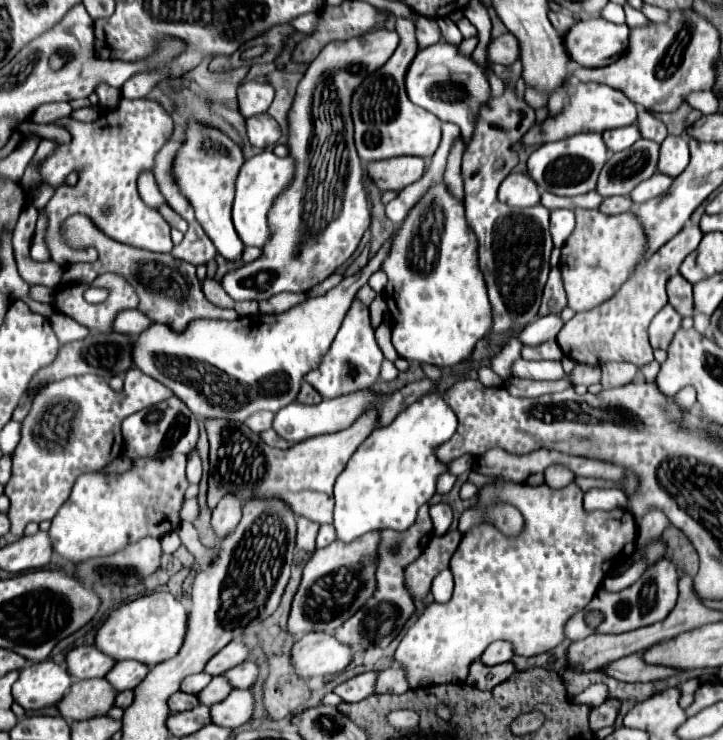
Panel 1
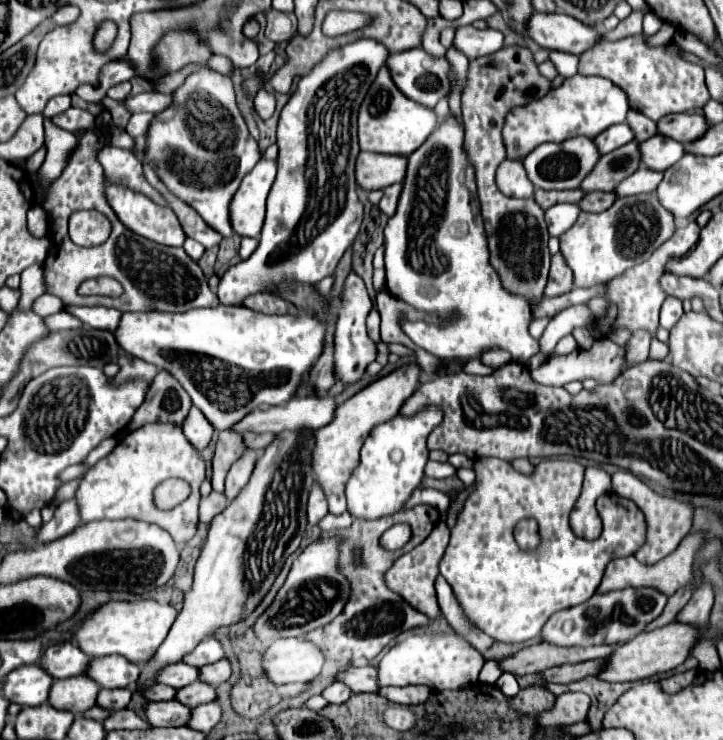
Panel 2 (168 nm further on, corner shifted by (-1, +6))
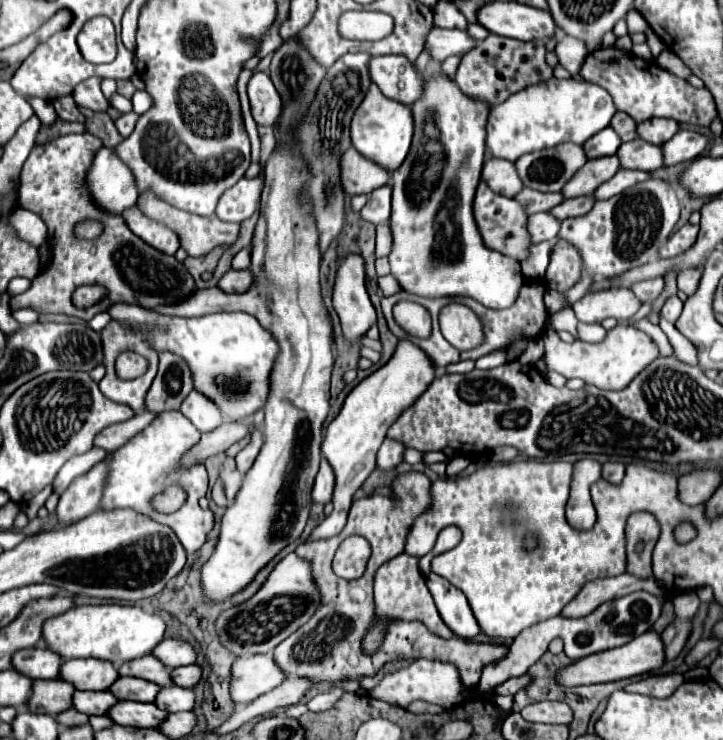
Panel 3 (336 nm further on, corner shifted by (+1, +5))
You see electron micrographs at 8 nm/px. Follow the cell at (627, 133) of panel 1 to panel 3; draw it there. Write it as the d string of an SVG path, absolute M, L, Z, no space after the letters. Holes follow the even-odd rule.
M612 127L602 129L600 133L596 133L594 137L590 137L582 147L588 159L598 159L598 157L606 157L606 155L614 155L620 147L620 139L616 135L616 131Z

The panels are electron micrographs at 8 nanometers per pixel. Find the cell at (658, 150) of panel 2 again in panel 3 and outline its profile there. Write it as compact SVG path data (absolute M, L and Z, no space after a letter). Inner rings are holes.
M642 139L622 143L616 157L622 161L622 169L654 171L662 167L662 151L658 145L650 145Z

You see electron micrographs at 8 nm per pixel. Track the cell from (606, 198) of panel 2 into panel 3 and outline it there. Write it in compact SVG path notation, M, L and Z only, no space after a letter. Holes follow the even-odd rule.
M574 197L574 199L562 201L562 205L556 205L554 209L550 209L550 213L554 213L558 221L564 221L568 217L578 217L588 213L592 205L594 205L594 197Z

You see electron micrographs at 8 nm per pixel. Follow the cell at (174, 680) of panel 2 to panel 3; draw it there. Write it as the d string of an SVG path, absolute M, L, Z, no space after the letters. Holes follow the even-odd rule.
M146 655L146 657L140 657L138 661L126 661L118 667L118 673L120 675L130 675L130 677L140 677L140 679L146 679L146 681L152 681L160 687L164 685L172 685L172 679L170 679L170 669L166 669L156 657L152 655Z

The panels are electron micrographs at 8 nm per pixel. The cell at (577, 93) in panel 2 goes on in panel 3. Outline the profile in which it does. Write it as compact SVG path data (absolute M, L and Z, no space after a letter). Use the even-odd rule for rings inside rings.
M552 77L550 81L542 81L542 85L530 85L530 89L522 89L522 91L514 93L514 97L508 97L502 105L496 105L490 111L488 125L486 125L486 131L488 131L486 147L488 147L488 153L492 157L516 161L524 153L532 153L532 151L556 147L556 145L568 143L568 141L582 145L586 139L590 139L592 135L596 135L604 127L608 127L614 113L616 113L616 107L612 103L612 97L600 85L578 83L574 79L560 81L560 79L554 79Z

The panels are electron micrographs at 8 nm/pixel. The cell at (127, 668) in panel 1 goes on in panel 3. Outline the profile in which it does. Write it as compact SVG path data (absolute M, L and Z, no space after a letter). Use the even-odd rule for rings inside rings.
M70 659L62 663L62 681L70 681L78 691L104 691L118 679L118 671L110 661Z

